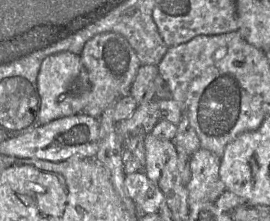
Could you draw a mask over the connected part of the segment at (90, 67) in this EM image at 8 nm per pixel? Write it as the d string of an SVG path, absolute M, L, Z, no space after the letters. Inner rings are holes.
M114 32L95 35L86 42L80 57L91 82L89 102L81 113L99 118L107 107L115 105L120 98L130 95L132 83L141 63L127 39Z

